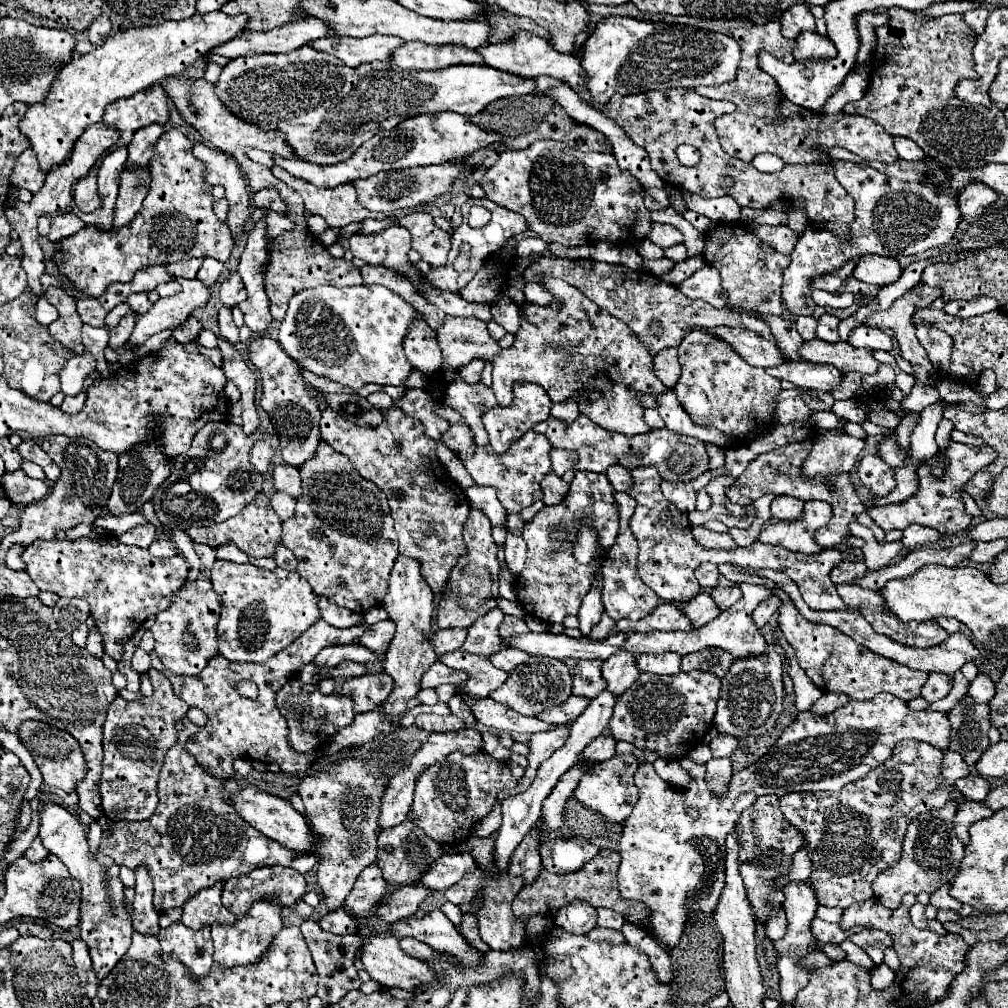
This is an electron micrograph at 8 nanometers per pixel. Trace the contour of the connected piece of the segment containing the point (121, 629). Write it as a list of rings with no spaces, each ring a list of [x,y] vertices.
[[[112,533],[76,541],[40,539],[24,549],[22,561],[40,591],[52,591],[60,597],[82,597],[90,603],[90,613],[104,639],[104,651],[118,663],[122,661],[124,645],[132,633],[138,631],[150,615],[164,611],[174,601],[176,591],[184,585],[188,575],[188,565],[180,555],[156,559],[148,549],[120,543]]]

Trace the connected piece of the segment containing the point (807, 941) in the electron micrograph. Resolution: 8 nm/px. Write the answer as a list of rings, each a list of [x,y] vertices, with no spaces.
[[[792,881],[786,885],[786,901],[784,901],[784,911],[786,911],[786,919],[788,919],[788,931],[782,939],[774,941],[774,949],[778,953],[778,971],[780,971],[780,993],[782,993],[782,1001],[788,1005],[794,1005],[796,993],[808,985],[810,973],[812,969],[806,969],[800,965],[800,961],[810,955],[810,951],[814,951],[816,947],[820,947],[824,951],[824,955],[830,961],[844,961],[846,953],[840,949],[840,945],[832,945],[832,943],[822,943],[812,935],[812,921],[816,917],[816,909],[818,909],[818,899],[812,887],[808,887],[802,881]]]

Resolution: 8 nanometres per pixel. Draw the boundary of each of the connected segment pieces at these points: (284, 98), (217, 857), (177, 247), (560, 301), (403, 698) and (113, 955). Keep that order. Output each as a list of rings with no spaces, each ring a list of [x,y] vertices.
[[[312,47],[232,59],[216,81],[216,95],[232,115],[262,131],[282,131],[298,159],[322,167],[350,159],[378,131],[394,129],[404,119],[442,111],[472,117],[500,97],[528,95],[532,89],[532,79],[486,65],[416,71],[376,61],[352,69]]]
[[[186,717],[184,730],[178,732],[178,743],[166,753],[166,761],[158,779],[160,805],[156,813],[146,821],[114,821],[112,835],[102,835],[100,853],[112,859],[148,859],[152,865],[168,861],[166,869],[150,871],[154,881],[154,909],[166,911],[182,907],[198,891],[208,889],[214,883],[228,881],[250,873],[254,867],[284,865],[288,867],[296,853],[270,841],[258,833],[250,823],[242,821],[232,805],[232,795],[240,793],[242,783],[234,777],[216,777],[190,755],[184,747],[198,727]]]
[[[168,129],[158,139],[154,157],[150,159],[150,171],[152,171],[150,193],[146,195],[142,209],[132,219],[132,223],[128,223],[124,227],[112,227],[110,231],[94,227],[94,225],[86,225],[76,235],[60,241],[60,245],[54,253],[54,263],[60,271],[60,275],[66,277],[80,295],[100,297],[110,283],[130,281],[138,267],[146,267],[146,265],[154,265],[154,263],[170,265],[170,263],[178,263],[178,261],[188,261],[192,257],[214,257],[222,263],[228,261],[230,251],[234,247],[232,233],[224,221],[218,221],[218,217],[212,209],[212,205],[214,205],[212,187],[204,181],[202,163],[198,159],[194,159],[192,143],[180,129]]]
[[[550,279],[546,281],[546,287],[552,291],[554,299],[548,307],[526,303],[526,319],[522,319],[522,329],[516,333],[516,341],[510,349],[502,349],[498,357],[492,359],[492,389],[498,399],[498,405],[506,407],[512,403],[512,387],[518,381],[528,381],[542,385],[552,401],[564,401],[568,397],[578,397],[580,413],[586,413],[590,419],[594,419],[598,425],[602,425],[608,431],[618,431],[624,435],[636,435],[650,431],[644,423],[644,407],[640,401],[628,391],[628,387],[634,387],[636,391],[644,393],[664,393],[666,387],[660,383],[660,379],[654,373],[654,365],[650,359],[648,349],[630,333],[628,325],[610,315],[608,311],[600,309],[594,301],[590,301],[584,293],[574,289],[572,285]]]
[[[398,555],[392,573],[390,573],[390,589],[384,597],[382,607],[390,615],[390,619],[396,621],[396,635],[390,643],[386,661],[384,661],[384,671],[394,677],[394,691],[390,697],[384,701],[384,707],[380,707],[382,713],[390,717],[398,717],[406,711],[406,703],[420,691],[420,677],[430,669],[430,665],[436,661],[436,653],[430,645],[430,621],[432,621],[432,611],[434,611],[434,593],[426,579],[420,573],[420,561],[414,557]]]
[[[46,803],[42,817],[40,817],[40,831],[38,831],[44,847],[58,855],[62,863],[68,867],[68,871],[80,881],[82,885],[82,913],[80,913],[80,937],[90,947],[90,957],[94,961],[96,977],[102,981],[116,963],[126,955],[126,949],[130,947],[132,939],[132,921],[126,917],[126,907],[122,905],[124,899],[124,885],[118,877],[106,877],[104,867],[96,863],[94,853],[88,849],[88,837],[84,831],[84,825],[64,807]]]

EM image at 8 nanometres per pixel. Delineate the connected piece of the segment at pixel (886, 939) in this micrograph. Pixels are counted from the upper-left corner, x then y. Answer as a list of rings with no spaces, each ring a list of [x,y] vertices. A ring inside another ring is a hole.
[[[876,929],[862,931],[860,935],[854,935],[850,941],[856,943],[858,947],[862,947],[876,965],[882,963],[884,949],[892,945],[892,937],[888,933]]]

